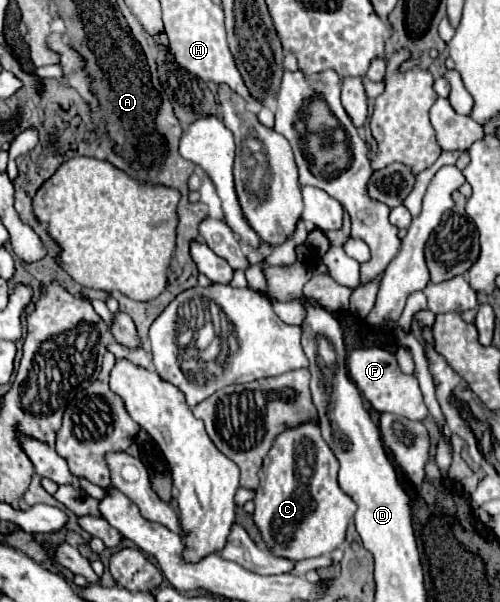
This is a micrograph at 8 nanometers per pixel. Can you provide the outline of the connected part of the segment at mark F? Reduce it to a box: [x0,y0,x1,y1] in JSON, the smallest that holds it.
[348,346,428,420]

